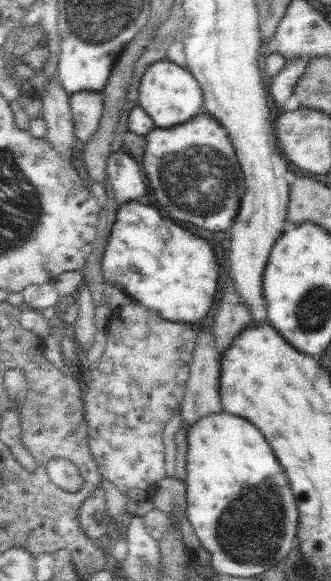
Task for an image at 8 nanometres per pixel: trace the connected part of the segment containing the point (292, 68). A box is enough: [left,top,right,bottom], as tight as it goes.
[270,57,308,106]

